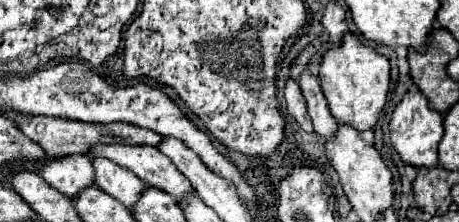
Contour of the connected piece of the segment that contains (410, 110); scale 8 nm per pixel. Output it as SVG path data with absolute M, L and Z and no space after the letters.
M408 92L392 112L390 142L400 158L410 166L438 166L438 140L442 138L442 114L428 108L428 100L420 92Z

